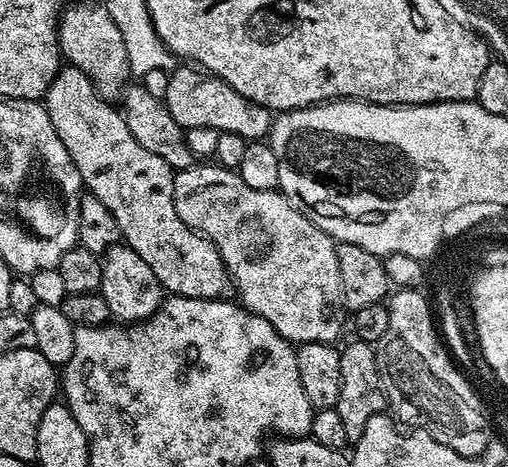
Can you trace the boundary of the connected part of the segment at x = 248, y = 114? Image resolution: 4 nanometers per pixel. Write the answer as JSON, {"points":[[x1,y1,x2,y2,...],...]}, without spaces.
{"points":[[182,64,170,74,168,80,168,92,165,99,168,112,172,112,172,120,180,124,183,130,188,128,216,128,219,132,236,132,236,136,244,136,247,140,262,140,269,135,272,112,266,106,255,102,249,102,236,88,232,88,224,80,220,80,215,74,201,68,195,68,190,64]]}

